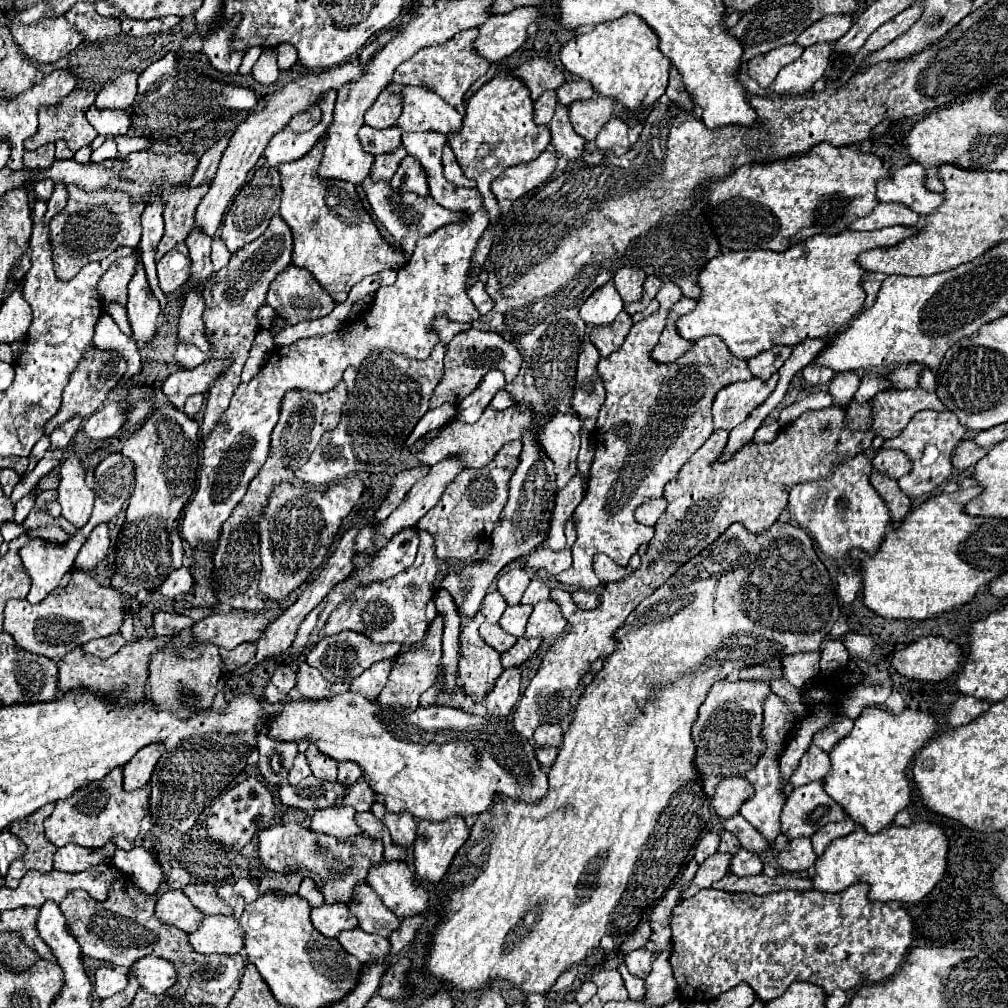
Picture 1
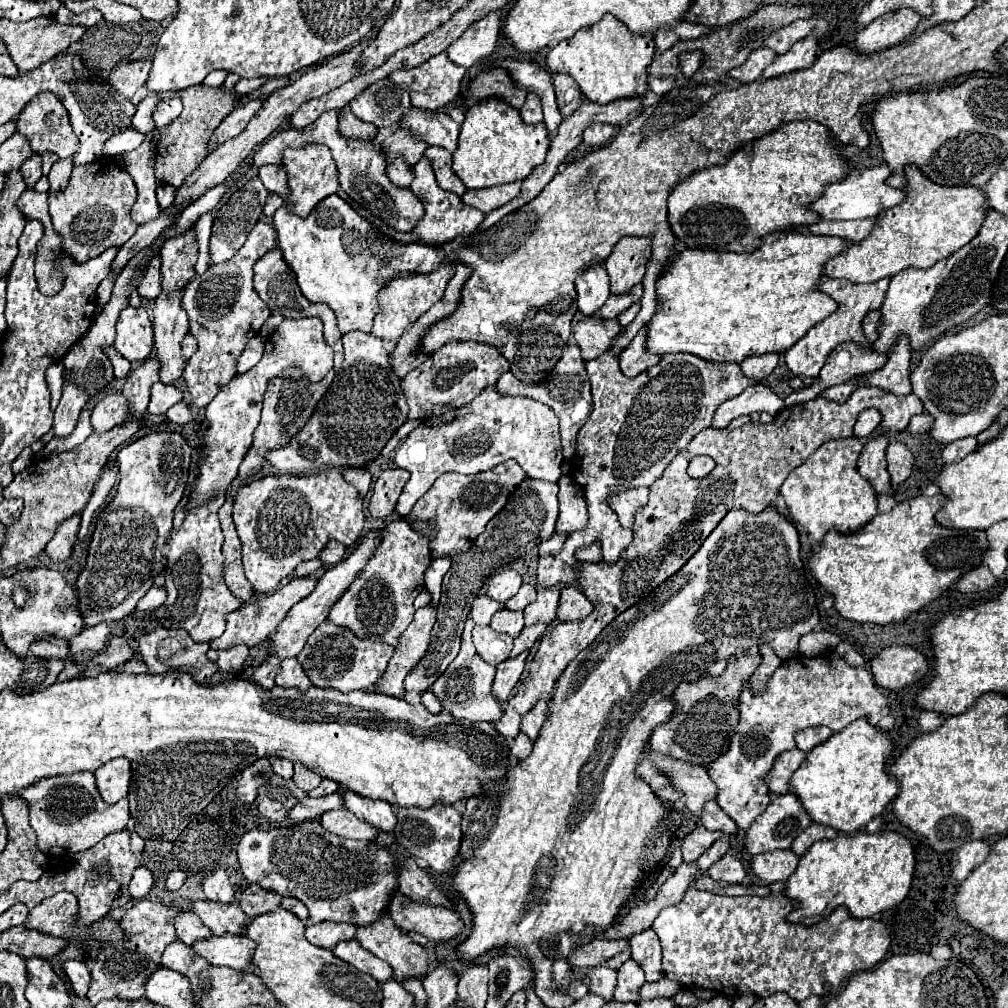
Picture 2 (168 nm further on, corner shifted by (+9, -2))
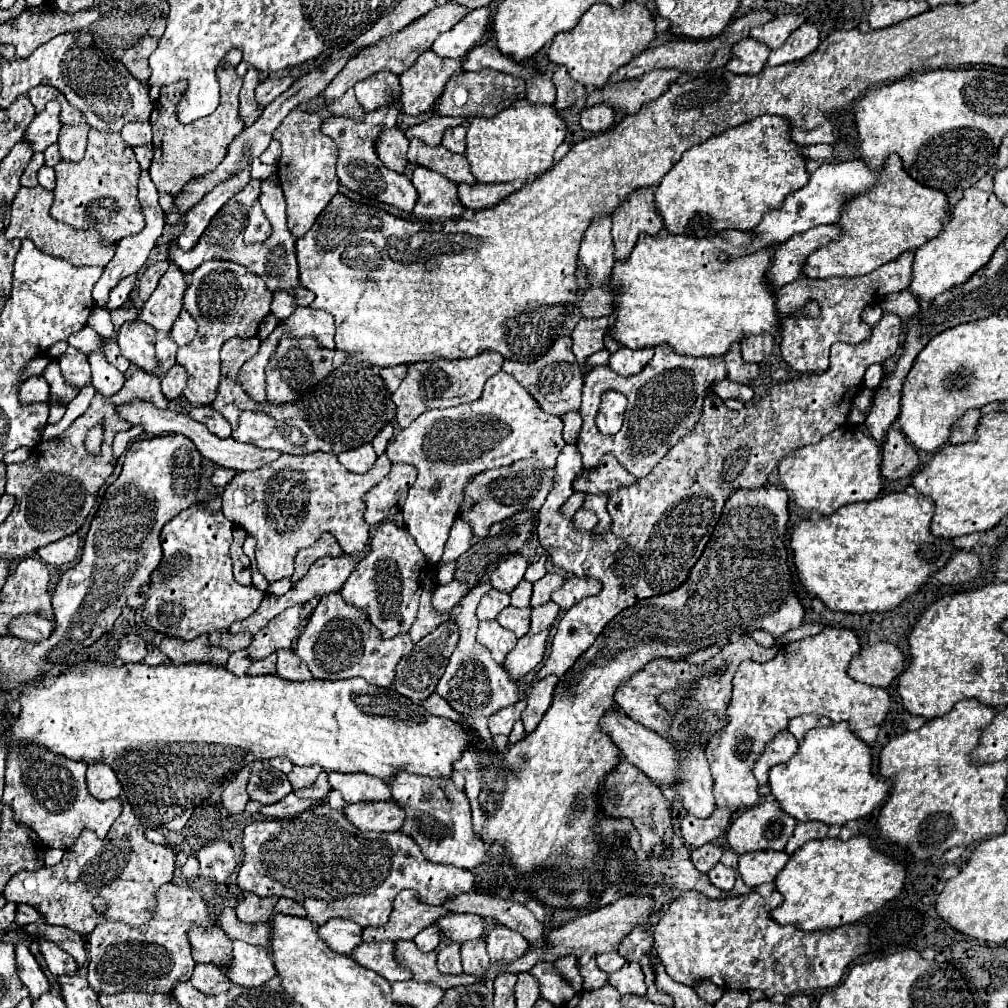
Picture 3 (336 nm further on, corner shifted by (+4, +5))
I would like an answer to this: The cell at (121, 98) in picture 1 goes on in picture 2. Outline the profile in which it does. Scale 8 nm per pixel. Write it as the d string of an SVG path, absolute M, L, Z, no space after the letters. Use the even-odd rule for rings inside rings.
M134 61L134 65L124 63L118 65L112 75L110 75L110 85L126 99L130 99L144 83L146 83L146 75L150 73L150 65L136 65L138 61Z

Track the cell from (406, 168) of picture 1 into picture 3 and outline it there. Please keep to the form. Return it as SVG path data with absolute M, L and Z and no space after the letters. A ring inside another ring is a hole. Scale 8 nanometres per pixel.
M387 128L387 130L379 132L375 142L377 142L375 152L381 158L381 162L387 168L403 174L403 170L407 166L405 154L407 154L407 146L409 146L405 134L399 128Z

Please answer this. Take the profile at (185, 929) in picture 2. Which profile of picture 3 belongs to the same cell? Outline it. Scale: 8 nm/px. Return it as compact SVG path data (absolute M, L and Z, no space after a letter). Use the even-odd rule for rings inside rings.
M219 926L211 928L191 928L189 932L193 960L203 964L215 964L223 972L227 970L227 964L231 964L231 940Z

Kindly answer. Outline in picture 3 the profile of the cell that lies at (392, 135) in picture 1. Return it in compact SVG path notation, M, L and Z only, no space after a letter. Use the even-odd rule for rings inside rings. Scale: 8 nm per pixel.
M349 88L341 98L327 102L327 110L329 110L333 116L347 116L347 118L357 118L357 120L361 120L361 118L365 116L365 110L363 110L363 106L357 102L353 88Z

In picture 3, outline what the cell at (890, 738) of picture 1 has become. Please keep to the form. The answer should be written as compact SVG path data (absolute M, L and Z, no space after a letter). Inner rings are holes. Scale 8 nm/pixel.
M847 724L813 728L799 742L799 752L769 772L771 794L779 808L799 822L845 824L871 814L887 798L887 782L873 772L871 748L853 736Z

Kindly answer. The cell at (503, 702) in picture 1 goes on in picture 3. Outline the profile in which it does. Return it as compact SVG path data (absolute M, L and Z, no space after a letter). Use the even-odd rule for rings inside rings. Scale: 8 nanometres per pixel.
M543 630L539 634L523 636L517 640L515 648L507 654L507 660L505 660L505 668L513 678L521 678L533 668L537 668L537 664L545 656L547 636L549 636L549 630Z

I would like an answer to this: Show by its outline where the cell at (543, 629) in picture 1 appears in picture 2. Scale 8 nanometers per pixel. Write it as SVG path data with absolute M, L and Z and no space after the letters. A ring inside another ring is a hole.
M558 587L538 589L538 599L524 609L526 625L532 627L532 625L536 625L538 621L550 625L552 621L556 621L558 599L560 599L560 589L558 589Z

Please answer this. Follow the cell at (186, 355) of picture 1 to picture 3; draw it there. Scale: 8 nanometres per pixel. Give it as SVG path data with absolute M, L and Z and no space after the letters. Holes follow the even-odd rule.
M183 308L179 318L175 320L173 328L171 328L171 338L179 344L179 346L185 346L189 344L197 334L197 322L191 318L191 314Z

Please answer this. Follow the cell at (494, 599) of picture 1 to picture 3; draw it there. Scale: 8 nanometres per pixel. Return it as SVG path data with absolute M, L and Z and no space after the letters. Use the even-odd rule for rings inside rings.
M491 588L479 602L477 618L479 620L495 620L497 614L509 606L509 594L503 594L495 588Z

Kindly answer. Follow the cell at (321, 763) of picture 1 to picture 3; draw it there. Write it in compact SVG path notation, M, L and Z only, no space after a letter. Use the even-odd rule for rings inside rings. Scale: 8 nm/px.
M293 766L293 770L287 774L287 778L295 790L301 790L301 788L309 786L311 780L315 780L319 776L319 772L321 772L319 766Z

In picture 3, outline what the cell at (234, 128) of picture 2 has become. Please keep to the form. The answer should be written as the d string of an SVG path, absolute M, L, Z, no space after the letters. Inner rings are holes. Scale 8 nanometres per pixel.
M285 76L285 78L267 78L267 80L263 80L263 82L257 86L257 90L255 90L257 102L259 102L261 106L271 104L271 102L273 102L281 92L285 92L293 82L295 82L293 76Z

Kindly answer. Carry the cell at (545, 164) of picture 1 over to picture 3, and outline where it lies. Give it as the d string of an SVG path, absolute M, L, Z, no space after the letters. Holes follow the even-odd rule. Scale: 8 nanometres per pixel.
M505 182L505 184L459 184L457 186L457 196L459 202L463 202L463 208L467 210L483 210L483 208L491 208L495 204L499 204L501 200L505 200L511 192L513 192L513 184Z

